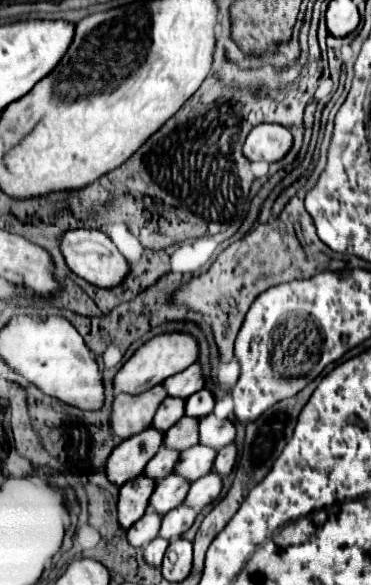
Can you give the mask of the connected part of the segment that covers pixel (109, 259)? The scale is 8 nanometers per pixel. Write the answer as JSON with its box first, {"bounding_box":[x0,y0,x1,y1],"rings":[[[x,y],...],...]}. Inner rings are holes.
{"bounding_box":[60,229,128,287],"rings":[[[96,229],[64,231],[60,235],[60,253],[62,253],[66,265],[70,267],[70,271],[74,271],[78,277],[82,277],[98,287],[114,287],[114,285],[122,283],[122,279],[128,273],[128,261],[124,259],[124,255],[116,249],[116,245],[104,233],[100,233]]]}

